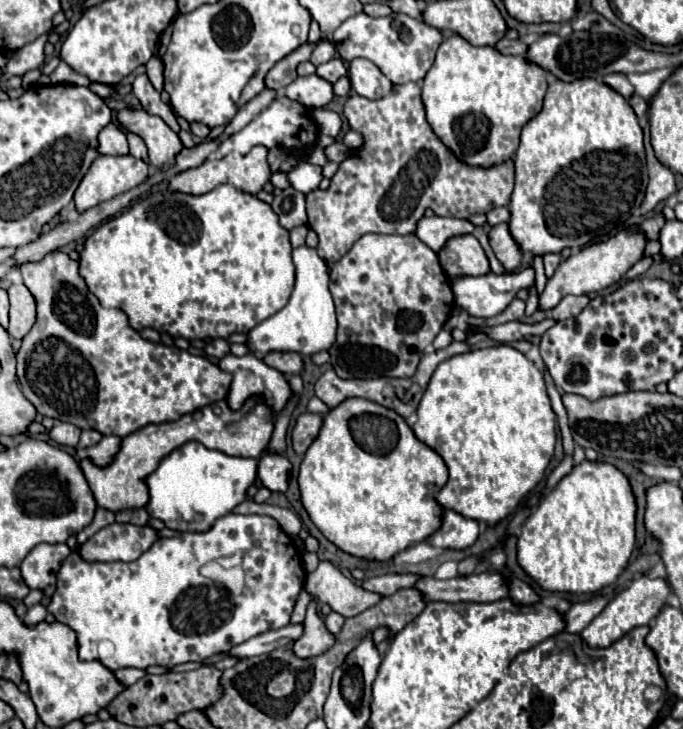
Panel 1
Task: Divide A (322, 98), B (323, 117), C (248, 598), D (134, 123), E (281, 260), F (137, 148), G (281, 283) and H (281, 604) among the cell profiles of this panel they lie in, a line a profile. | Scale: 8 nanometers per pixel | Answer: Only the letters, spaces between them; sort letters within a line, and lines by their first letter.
A
B
C H
D
E G
F

